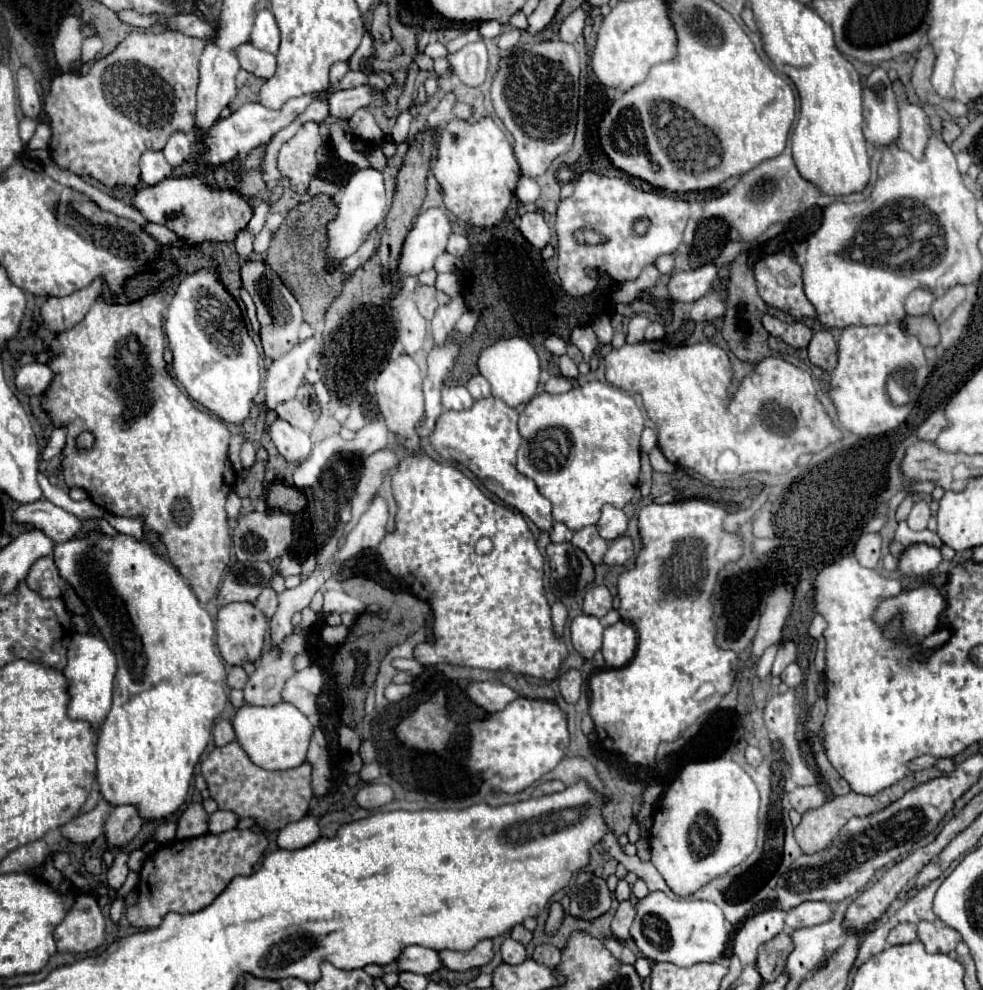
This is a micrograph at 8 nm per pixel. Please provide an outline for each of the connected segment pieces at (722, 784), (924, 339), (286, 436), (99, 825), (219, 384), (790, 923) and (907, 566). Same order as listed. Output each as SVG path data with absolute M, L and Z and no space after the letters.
M716 758L708 762L688 764L680 776L668 786L658 810L654 812L654 824L650 830L650 852L652 864L666 880L668 888L676 896L690 896L702 884L730 872L734 866L744 862L756 848L758 834L758 808L760 794L752 778L734 760Z
M906 316L902 320L902 326L908 334L914 334L922 346L938 346L940 334L938 324L932 320L932 316Z
M280 418L270 426L270 438L286 462L298 464L298 462L306 460L312 452L310 436Z
M100 800L98 806L92 812L80 814L72 818L68 824L60 828L62 836L68 836L74 844L90 844L94 838L98 838L104 830L104 814L110 810L108 802Z
M200 270L178 284L164 328L174 352L174 374L188 396L228 424L244 424L260 392L260 354L246 332L240 308L218 282L216 270Z
M802 902L800 906L788 910L786 926L796 930L802 926L816 926L828 922L834 916L834 908L828 902Z
M928 544L908 546L898 560L898 570L902 574L930 574L940 564L940 550Z

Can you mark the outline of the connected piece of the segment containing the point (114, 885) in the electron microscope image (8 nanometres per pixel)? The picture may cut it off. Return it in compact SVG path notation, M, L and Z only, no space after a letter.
M118 852L118 854L116 854L116 858L114 858L112 868L108 870L108 886L110 886L112 890L120 890L120 886L124 884L126 876L128 876L126 860L128 860L128 854Z

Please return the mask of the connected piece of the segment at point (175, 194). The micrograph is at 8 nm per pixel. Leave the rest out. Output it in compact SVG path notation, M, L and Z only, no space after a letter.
M170 176L156 186L148 186L134 194L134 206L156 224L170 228L182 240L190 244L200 242L234 242L250 218L254 216L252 196L238 192L236 188L214 188L200 176Z

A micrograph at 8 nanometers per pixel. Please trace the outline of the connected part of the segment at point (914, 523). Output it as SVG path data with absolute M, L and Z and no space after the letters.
M922 498L914 504L914 508L908 516L908 526L912 530L924 530L928 524L928 518L930 518L930 504L928 504L928 500Z

